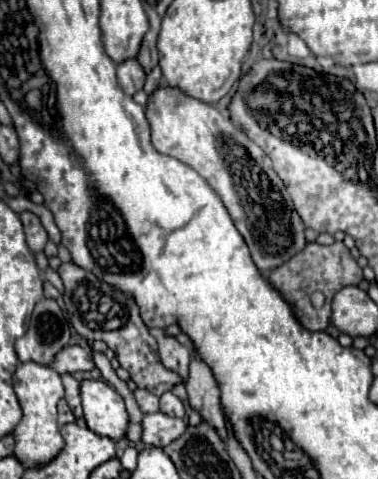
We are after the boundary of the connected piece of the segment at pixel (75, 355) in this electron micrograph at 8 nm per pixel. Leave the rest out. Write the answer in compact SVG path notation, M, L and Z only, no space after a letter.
M69 345L69 347L63 347L55 361L53 361L53 367L59 371L59 373L73 373L73 371L93 371L95 369L95 361L91 359L89 351L79 347L79 345Z

